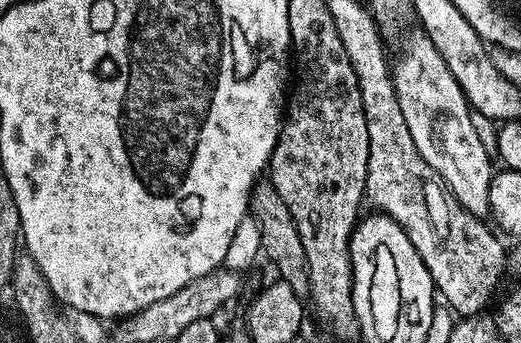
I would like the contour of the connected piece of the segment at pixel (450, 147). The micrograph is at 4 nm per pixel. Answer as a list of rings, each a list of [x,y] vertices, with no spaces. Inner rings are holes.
[[[414,30],[406,38],[405,45],[401,48],[401,57],[398,58],[397,65],[396,62],[392,65],[391,71],[393,85],[399,98],[399,110],[403,110],[407,130],[411,130],[411,142],[415,142],[419,154],[427,162],[427,166],[433,167],[443,176],[444,182],[466,210],[480,218],[488,217],[490,215],[489,191],[495,175],[495,167],[493,168],[492,162],[489,161],[489,152],[485,149],[485,144],[481,141],[476,126],[473,125],[474,113],[471,111],[469,103],[465,101],[465,95],[459,82],[455,82],[455,74],[451,74],[451,70],[447,70],[447,62],[443,62],[439,50],[435,50],[435,46],[420,30]]]

